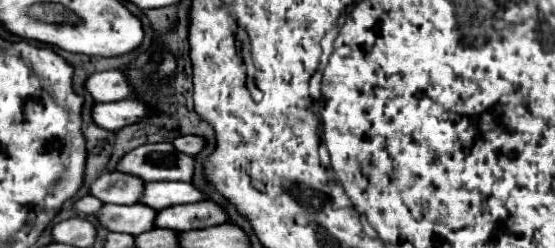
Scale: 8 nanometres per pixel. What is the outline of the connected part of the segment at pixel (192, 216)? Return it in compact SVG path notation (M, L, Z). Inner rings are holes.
M200 201L190 205L174 205L158 211L154 225L168 227L174 231L190 231L190 229L206 229L212 225L220 225L228 221L228 213L214 201Z

